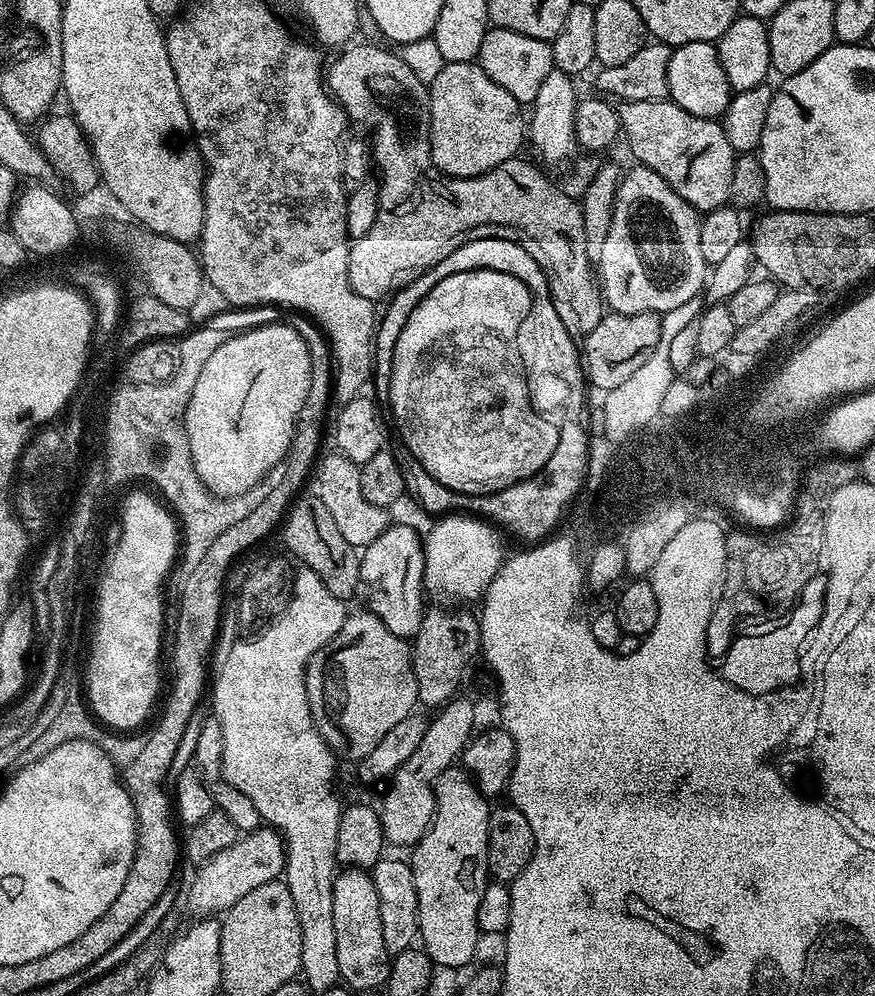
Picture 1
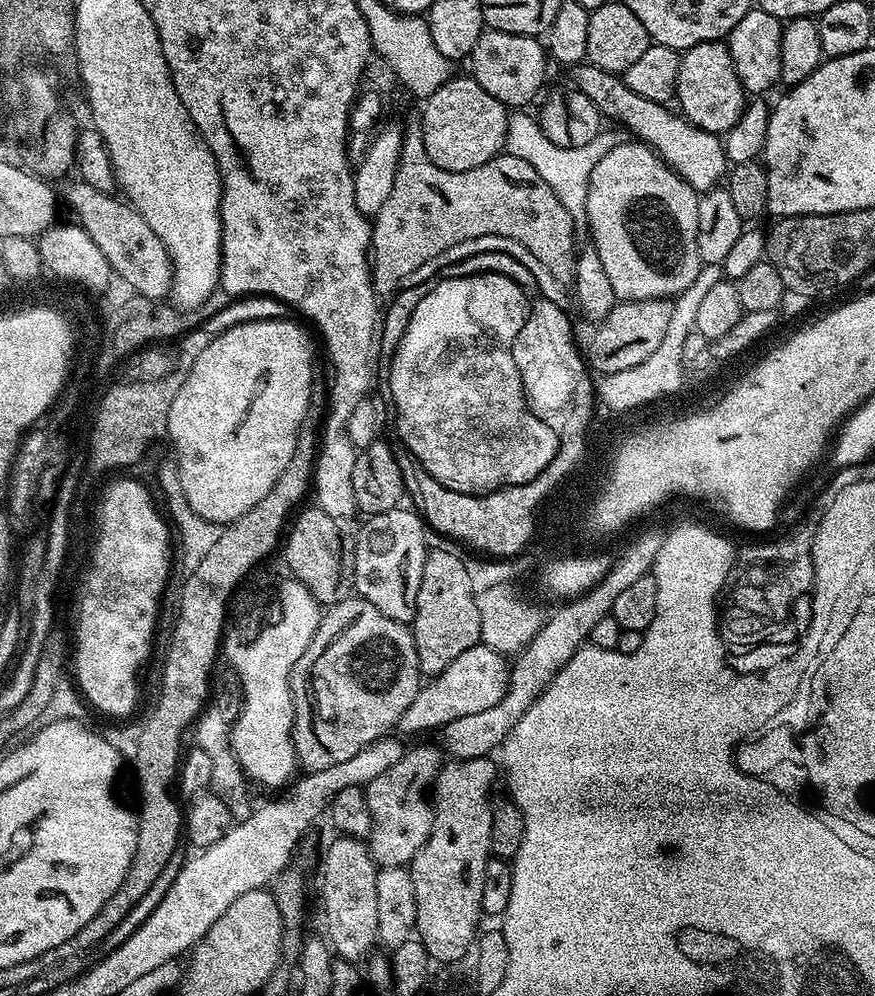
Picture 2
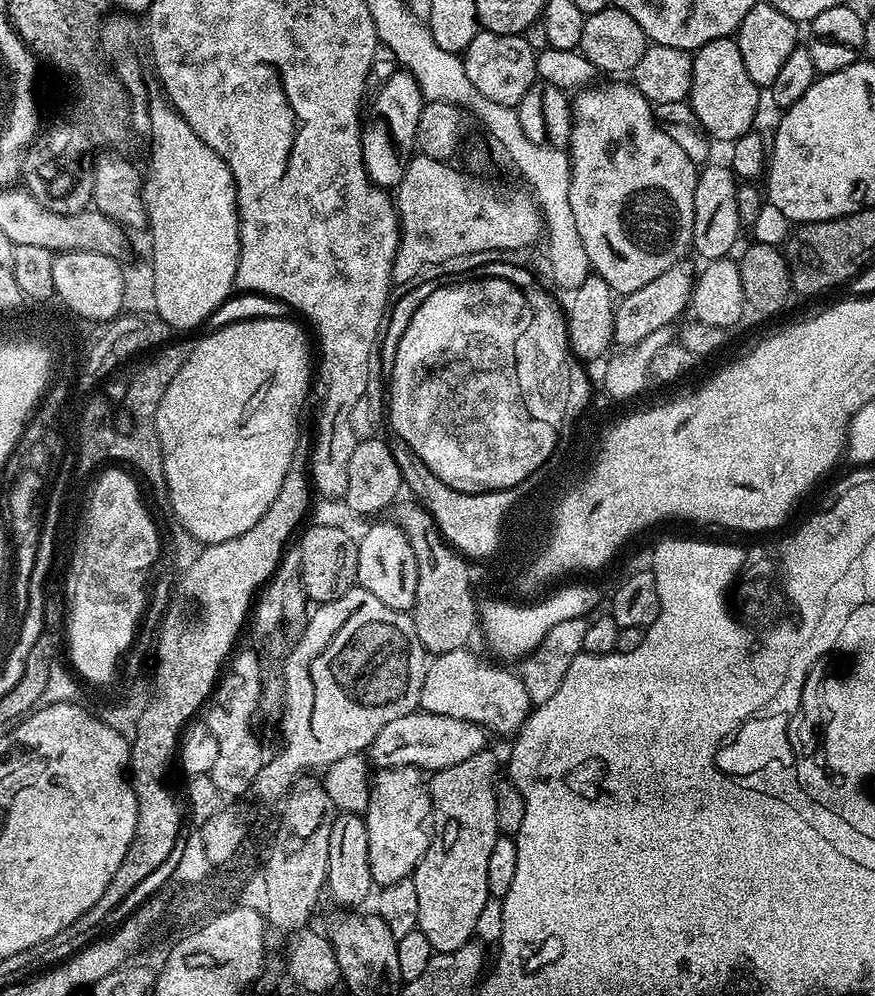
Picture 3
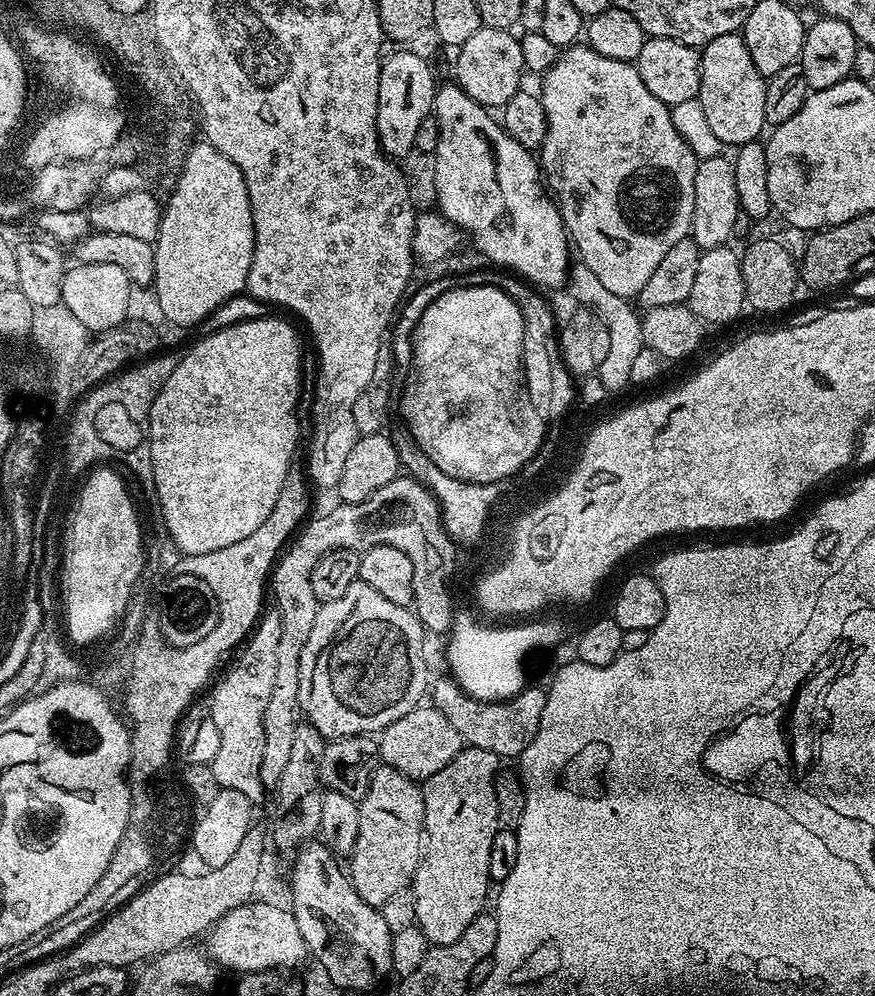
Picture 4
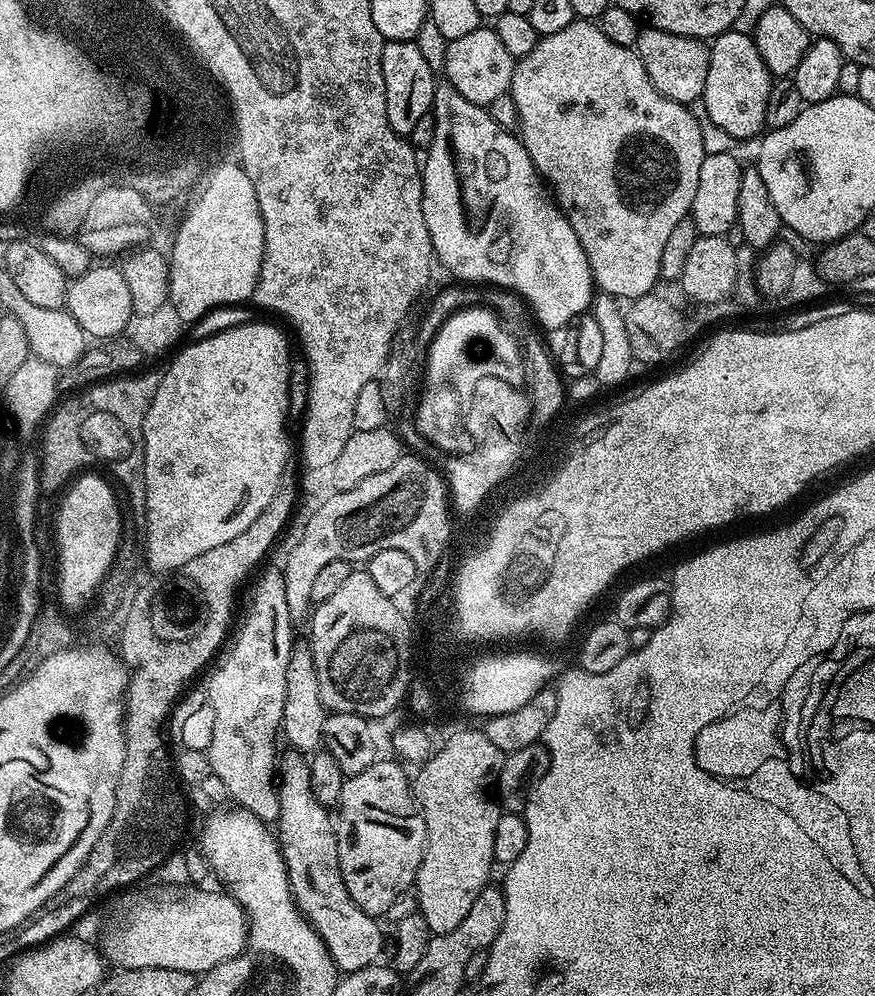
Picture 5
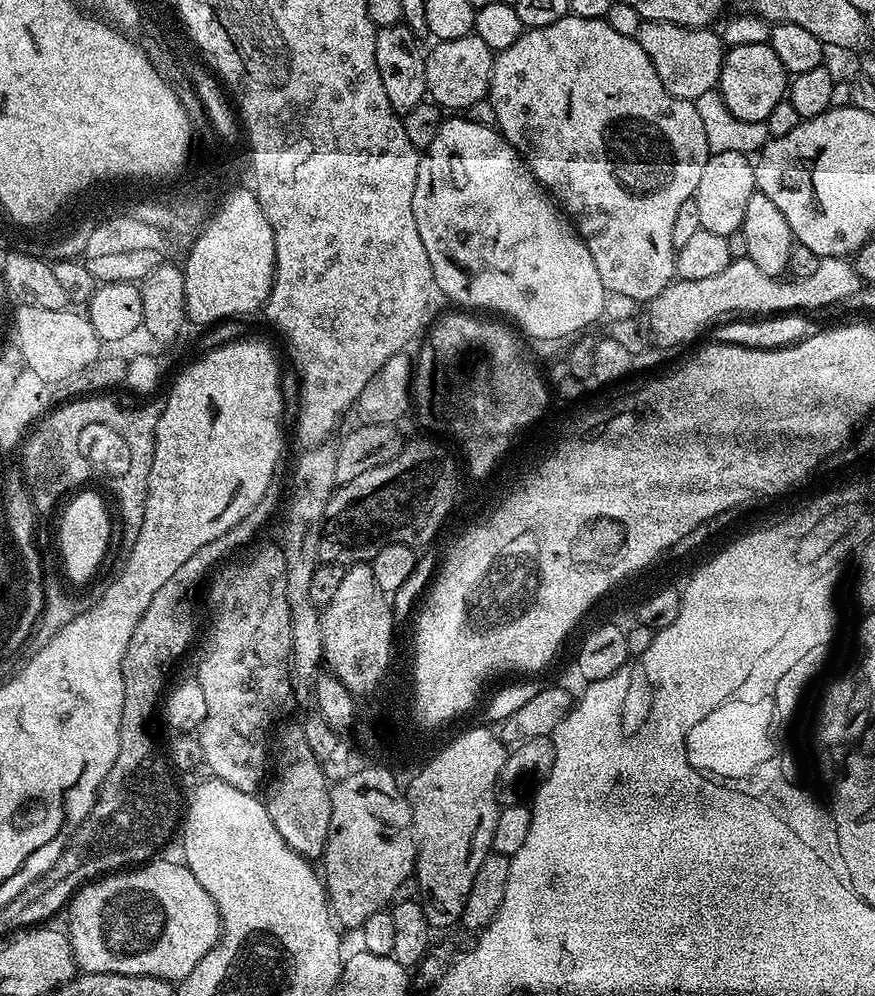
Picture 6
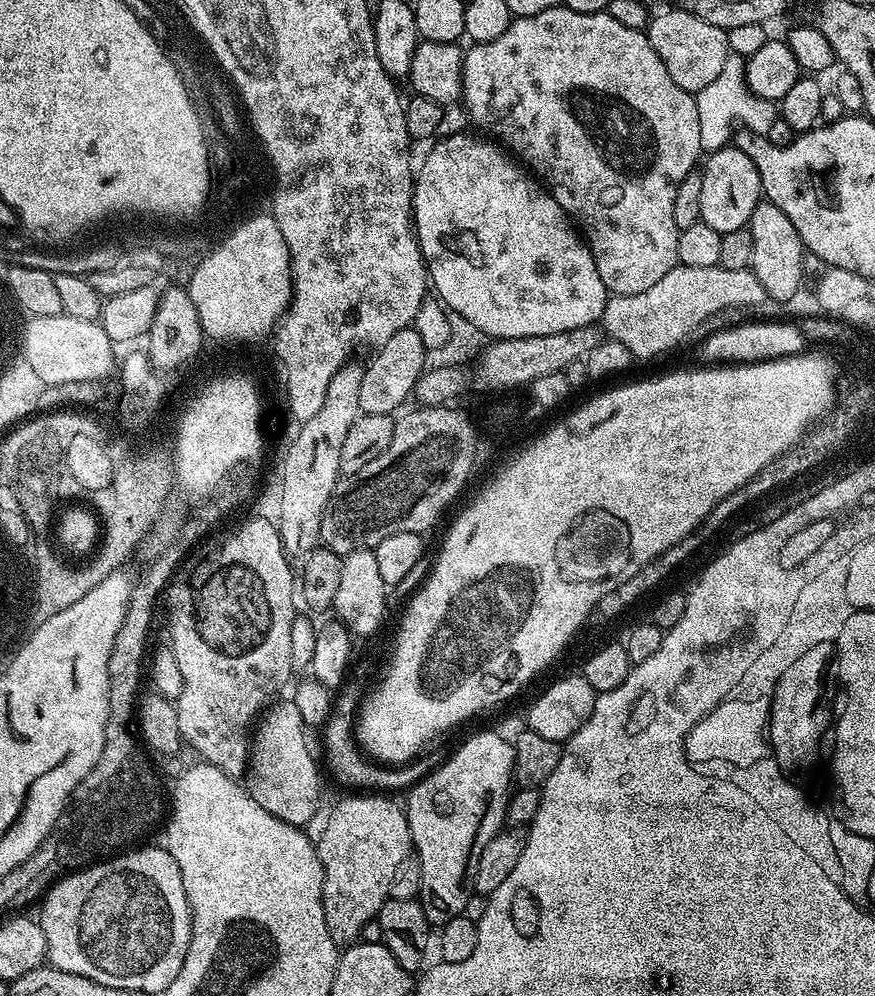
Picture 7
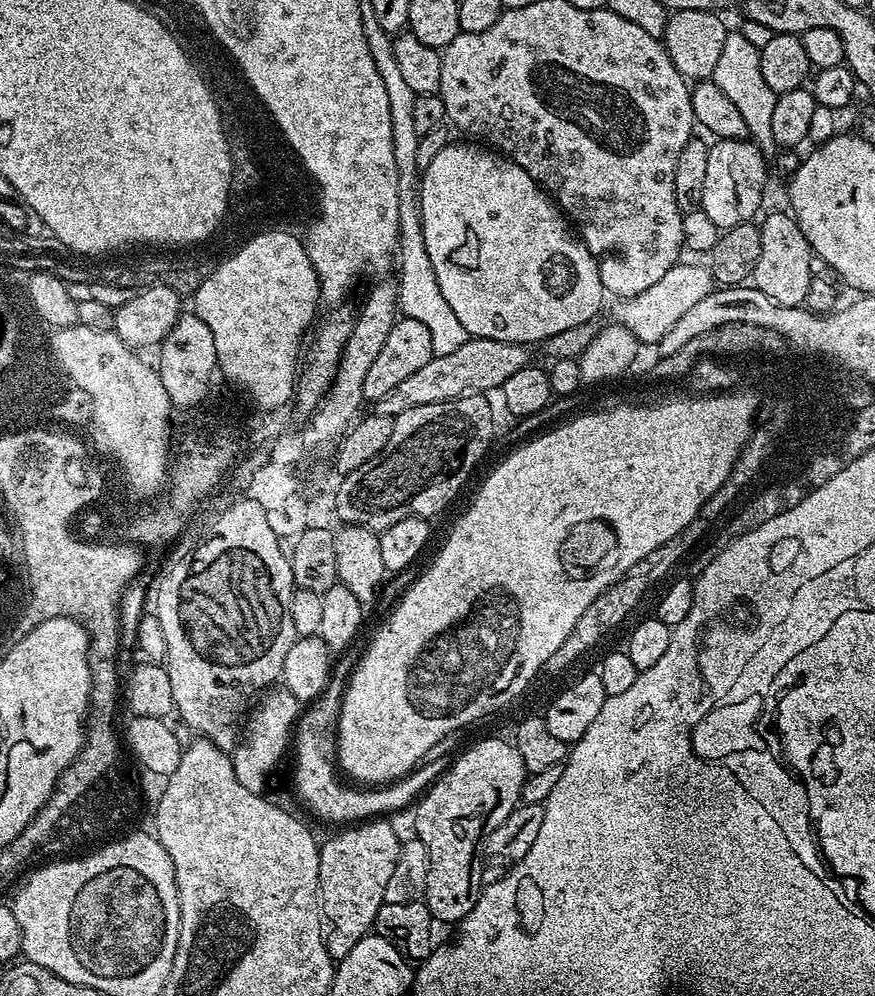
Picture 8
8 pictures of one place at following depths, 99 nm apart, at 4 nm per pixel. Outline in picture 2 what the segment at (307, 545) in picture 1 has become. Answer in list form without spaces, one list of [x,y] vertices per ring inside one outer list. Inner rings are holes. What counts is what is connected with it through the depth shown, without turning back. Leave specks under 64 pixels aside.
[[[319,506],[311,507],[305,507],[291,521],[282,544],[282,552],[284,548],[287,571],[304,583],[321,606],[331,606],[353,595],[354,548],[349,541],[348,544],[344,541],[344,536],[340,533],[341,525],[335,516],[326,514]]]

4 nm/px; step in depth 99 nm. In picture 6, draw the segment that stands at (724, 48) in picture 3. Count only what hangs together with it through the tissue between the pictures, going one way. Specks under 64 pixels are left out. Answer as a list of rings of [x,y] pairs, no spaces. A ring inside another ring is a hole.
[[[771,43],[734,45],[725,51],[718,91],[734,118],[756,124],[767,121],[774,106],[785,99],[789,83],[790,73],[774,54]]]

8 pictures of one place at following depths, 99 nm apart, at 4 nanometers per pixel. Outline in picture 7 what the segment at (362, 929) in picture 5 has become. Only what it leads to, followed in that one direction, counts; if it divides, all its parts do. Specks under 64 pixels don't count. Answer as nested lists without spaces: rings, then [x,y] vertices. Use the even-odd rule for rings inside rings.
[[[279,700],[259,717],[255,725],[254,735],[250,740],[246,784],[254,802],[258,802],[262,810],[274,814],[274,818],[287,824],[308,826],[315,818],[316,807],[320,804],[321,765],[318,760],[316,765],[316,760],[308,749],[310,732],[298,714],[294,700]]]

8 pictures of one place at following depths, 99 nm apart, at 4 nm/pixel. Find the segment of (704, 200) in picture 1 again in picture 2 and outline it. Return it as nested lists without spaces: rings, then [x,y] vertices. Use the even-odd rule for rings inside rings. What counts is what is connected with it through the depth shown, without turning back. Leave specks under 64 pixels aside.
[[[581,63],[573,72],[576,72],[572,76],[576,83],[573,84],[575,91],[586,94],[586,98],[598,106],[601,117],[621,120],[636,135],[633,137],[639,143],[653,148],[697,194],[717,187],[725,179],[724,142],[717,133],[694,126],[679,111],[671,112],[668,104],[650,102],[650,98],[634,94],[634,90],[630,90],[630,86],[626,86],[619,75],[598,69],[592,63]]]

